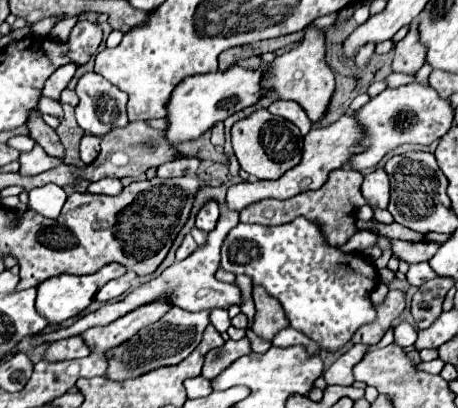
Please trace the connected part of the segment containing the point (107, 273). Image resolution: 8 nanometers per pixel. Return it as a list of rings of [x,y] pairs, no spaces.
[[[111,263],[111,265],[105,265],[101,267],[99,271],[91,273],[91,275],[83,275],[83,277],[75,277],[75,275],[59,275],[59,277],[53,277],[53,279],[47,279],[45,283],[41,283],[37,287],[37,311],[39,315],[45,315],[45,319],[49,323],[63,323],[75,315],[79,315],[83,309],[89,307],[89,303],[93,301],[95,293],[105,285],[109,283],[111,279],[117,279],[121,275],[125,275],[125,267],[117,265],[117,263]]]

